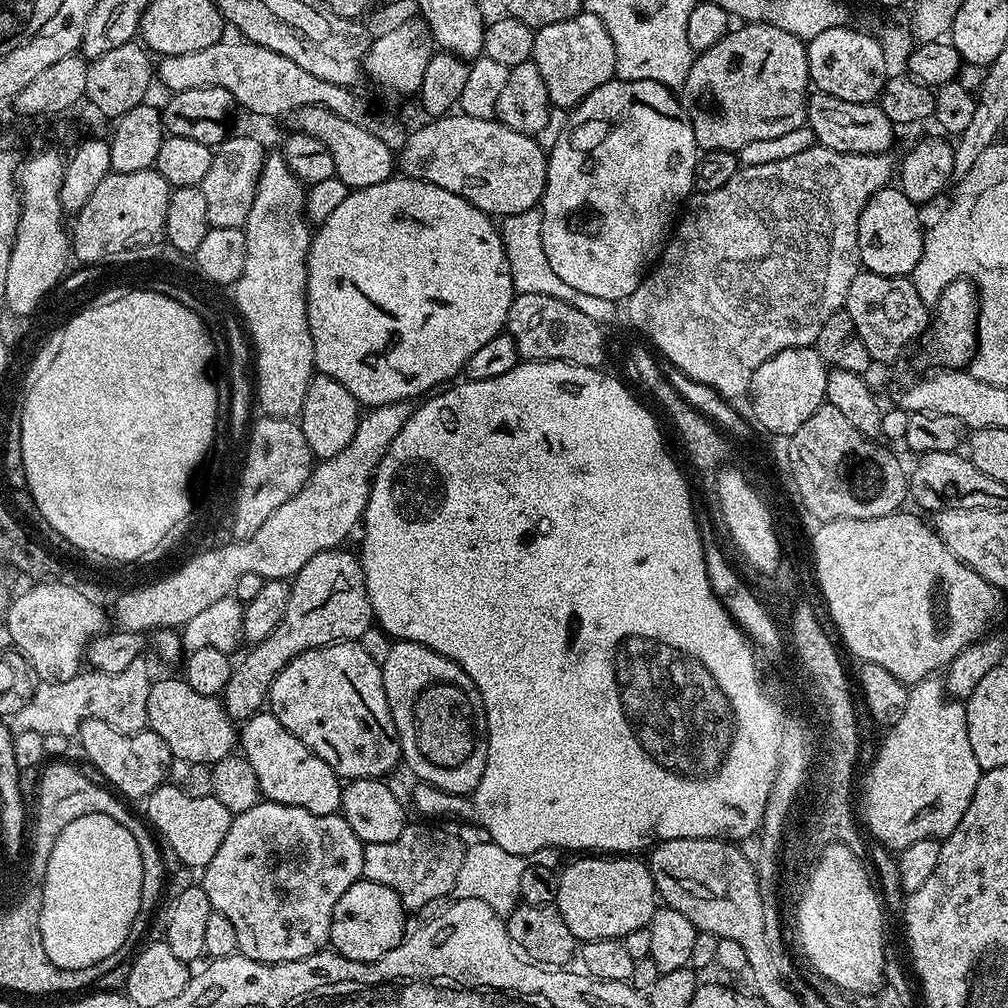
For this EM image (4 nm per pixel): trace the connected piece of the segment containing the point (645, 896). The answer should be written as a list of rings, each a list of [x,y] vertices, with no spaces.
[[[596,854],[585,856],[588,856],[585,860],[576,860],[562,868],[558,882],[558,898],[554,907],[560,911],[562,922],[570,926],[570,934],[574,934],[580,942],[602,938],[619,940],[634,930],[647,928],[658,907],[658,893],[647,863],[643,859],[636,860],[640,858],[601,858]]]

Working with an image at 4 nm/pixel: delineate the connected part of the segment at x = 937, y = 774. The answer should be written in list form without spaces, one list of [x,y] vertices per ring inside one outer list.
[[[943,679],[920,680],[909,687],[906,710],[902,710],[902,718],[898,718],[898,722],[891,725],[887,732],[888,737],[881,742],[880,749],[876,752],[876,761],[873,762],[872,769],[868,772],[868,781],[864,784],[864,824],[868,827],[869,834],[878,843],[893,848],[893,853],[896,854],[914,842],[922,842],[923,840],[943,841],[944,837],[949,836],[956,829],[958,822],[962,822],[962,814],[966,814],[966,806],[970,806],[970,798],[974,798],[974,790],[982,775],[978,762],[974,759],[974,750],[970,750],[970,734],[966,734],[964,704],[948,695],[948,691],[944,688]]]

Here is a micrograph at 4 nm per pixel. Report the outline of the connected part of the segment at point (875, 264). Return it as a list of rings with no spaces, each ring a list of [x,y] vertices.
[[[899,187],[880,188],[866,202],[858,218],[860,263],[865,269],[883,276],[911,277],[918,258],[922,258],[925,229],[920,228],[921,209]]]

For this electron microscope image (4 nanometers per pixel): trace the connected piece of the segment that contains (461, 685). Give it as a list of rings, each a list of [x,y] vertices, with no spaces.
[[[396,640],[386,662],[380,665],[382,682],[394,718],[394,726],[400,735],[400,751],[403,763],[417,777],[417,781],[450,792],[454,796],[471,794],[478,786],[486,770],[488,757],[488,723],[484,703],[474,682],[449,656],[443,656],[421,644],[409,640]]]

